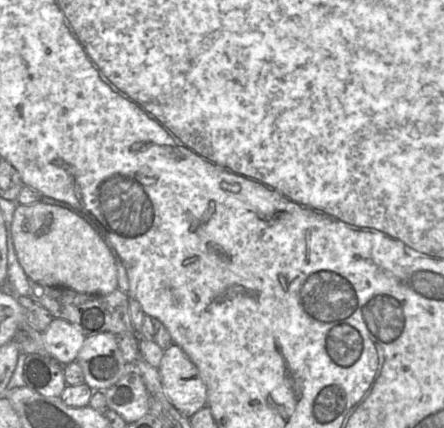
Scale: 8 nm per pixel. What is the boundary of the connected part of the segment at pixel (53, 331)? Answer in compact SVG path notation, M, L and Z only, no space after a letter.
M54 318L49 327L40 333L42 333L43 342L48 355L61 365L66 365L76 360L86 338L78 326L61 318Z

